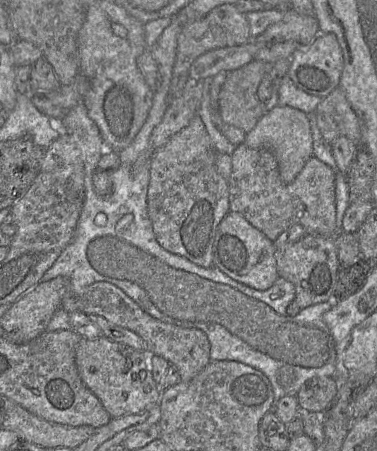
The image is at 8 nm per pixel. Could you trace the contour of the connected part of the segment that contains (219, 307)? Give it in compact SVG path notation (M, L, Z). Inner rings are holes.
M158 74L157 89L152 92L148 118L133 142L119 152L120 166L109 175L113 183L111 194L101 197L95 192L92 181L84 184L84 203L74 238L44 273L41 281L64 277L71 287L71 293L76 297L94 282L109 282L119 287L153 318L179 327L203 331L210 343L210 360L236 361L261 371L272 385L274 405L285 396L296 395L308 380L321 376L334 377L335 343L323 321L323 314L333 307L334 300L310 305L297 314L290 315L288 309L295 299L295 287L286 279L279 276L269 289L256 290L231 279L215 266L204 268L180 255L170 253L157 242L147 212L151 160L148 147L151 134L161 122L168 104L169 85L164 80L159 80ZM126 215L131 215L133 221L126 229L120 229L119 221Z

